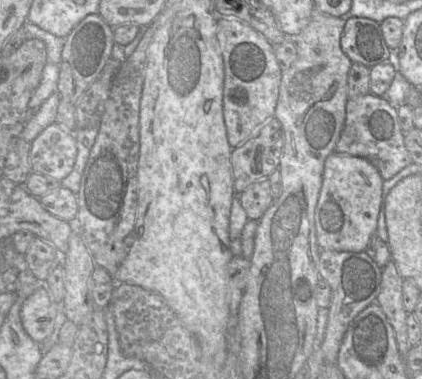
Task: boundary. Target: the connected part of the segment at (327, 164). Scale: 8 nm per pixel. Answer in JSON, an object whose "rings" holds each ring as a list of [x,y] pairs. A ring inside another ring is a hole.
{"rings":[[[331,153],[324,162],[323,181],[315,210],[316,240],[321,250],[364,251],[377,231],[383,179],[367,159]]]}

